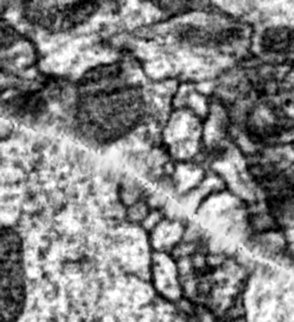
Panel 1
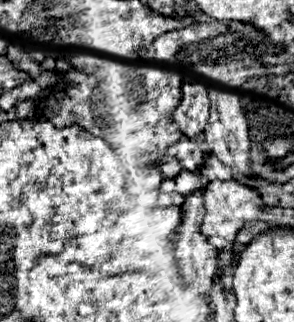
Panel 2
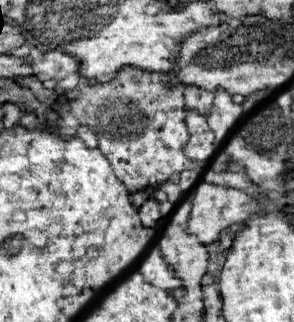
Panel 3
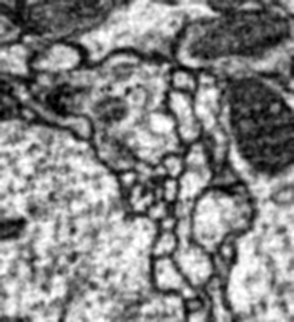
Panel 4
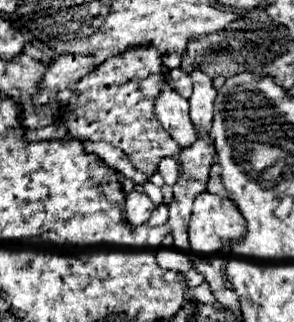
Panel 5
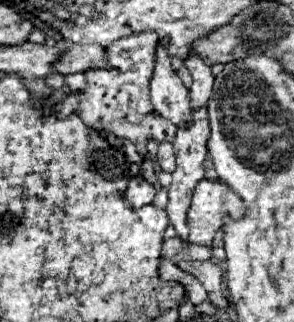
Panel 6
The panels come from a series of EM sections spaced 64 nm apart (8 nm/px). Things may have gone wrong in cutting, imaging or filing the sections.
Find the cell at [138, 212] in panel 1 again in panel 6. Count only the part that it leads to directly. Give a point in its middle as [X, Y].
[139, 193]

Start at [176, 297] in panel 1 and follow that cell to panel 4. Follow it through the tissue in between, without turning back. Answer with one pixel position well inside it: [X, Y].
[167, 279]

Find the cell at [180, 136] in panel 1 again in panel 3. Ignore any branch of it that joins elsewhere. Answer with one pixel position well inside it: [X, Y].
[199, 149]

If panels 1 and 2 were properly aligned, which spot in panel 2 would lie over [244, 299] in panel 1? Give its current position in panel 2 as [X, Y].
[239, 283]

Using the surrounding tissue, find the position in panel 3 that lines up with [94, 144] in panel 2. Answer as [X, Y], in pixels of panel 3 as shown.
[99, 159]

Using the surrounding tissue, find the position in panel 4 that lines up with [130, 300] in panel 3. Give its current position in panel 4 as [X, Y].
[143, 314]

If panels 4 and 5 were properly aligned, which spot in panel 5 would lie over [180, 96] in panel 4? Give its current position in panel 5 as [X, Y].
[179, 105]

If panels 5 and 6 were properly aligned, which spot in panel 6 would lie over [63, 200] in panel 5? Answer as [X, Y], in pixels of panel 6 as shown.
[65, 180]

